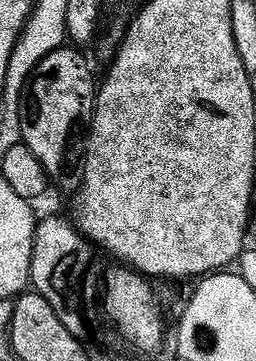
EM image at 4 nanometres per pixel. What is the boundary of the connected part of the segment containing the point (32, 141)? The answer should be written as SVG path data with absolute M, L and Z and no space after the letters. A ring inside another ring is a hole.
M72 45L55 47L46 53L29 75L20 99L21 140L49 173L55 173L64 159L72 126L83 115L91 116L96 102L98 79L92 76L92 67L83 53Z

